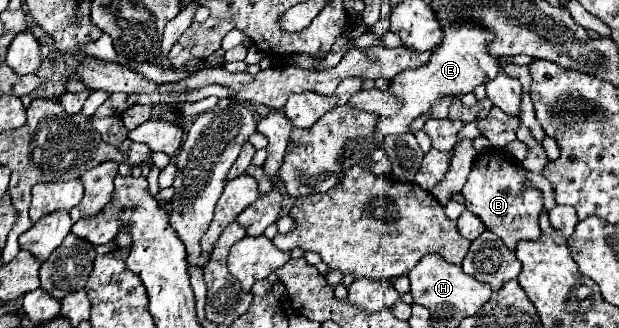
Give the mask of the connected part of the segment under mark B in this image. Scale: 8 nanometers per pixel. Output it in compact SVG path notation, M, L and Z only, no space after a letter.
M489 148L481 152L461 194L465 196L465 208L477 214L487 230L501 238L501 242L511 252L521 240L539 240L539 214L543 208L543 194L531 186L531 182L525 178L525 168L515 162L505 150Z

